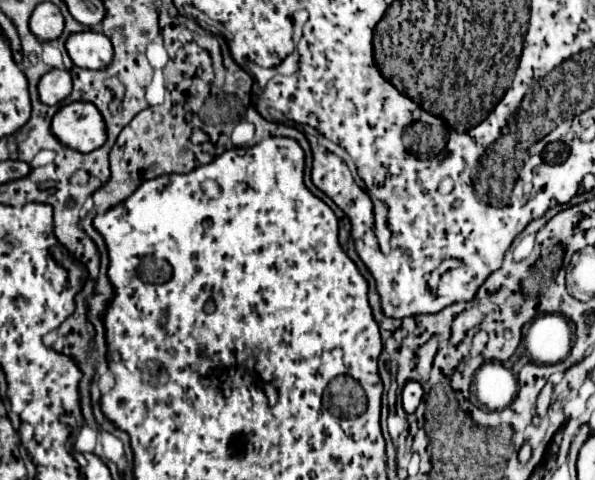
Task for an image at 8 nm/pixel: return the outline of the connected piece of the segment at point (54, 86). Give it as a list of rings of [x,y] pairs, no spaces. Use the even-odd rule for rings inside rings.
[[[52,69],[38,83],[40,101],[46,105],[58,105],[72,91],[72,77],[66,69]]]

